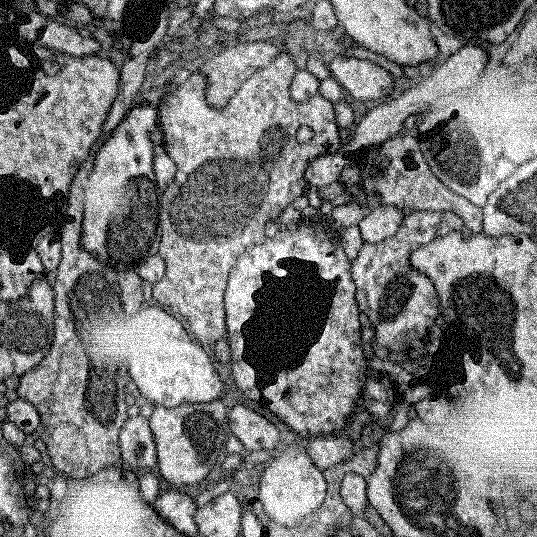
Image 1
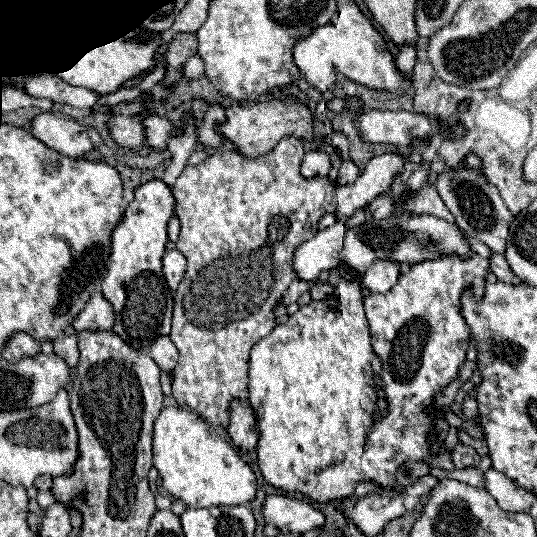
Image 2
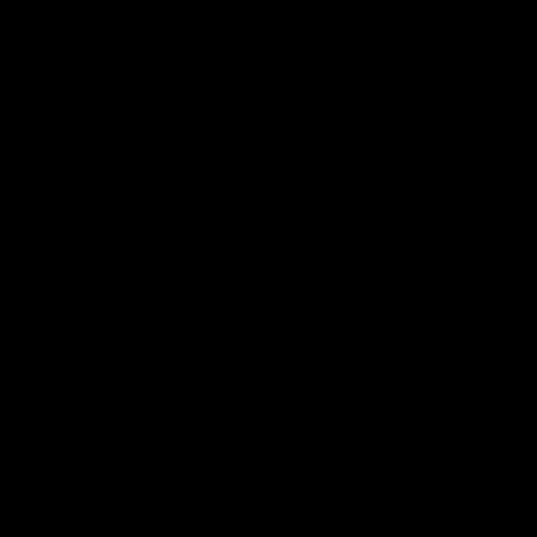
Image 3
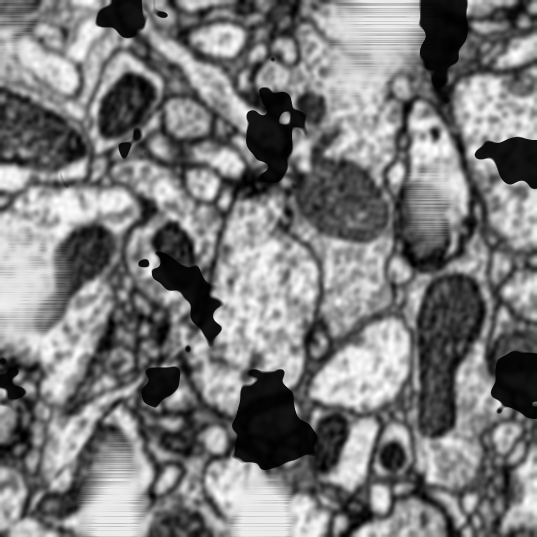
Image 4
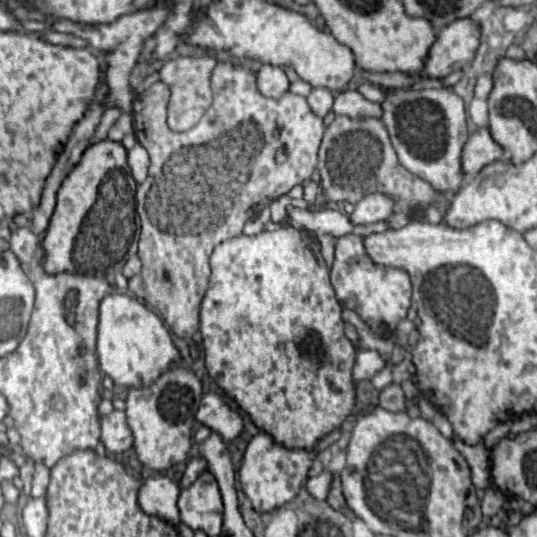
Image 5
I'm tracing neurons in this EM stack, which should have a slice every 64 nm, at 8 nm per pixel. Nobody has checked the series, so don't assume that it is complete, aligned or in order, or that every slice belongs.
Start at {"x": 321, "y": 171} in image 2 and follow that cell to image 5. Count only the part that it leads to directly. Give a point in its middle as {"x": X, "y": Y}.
{"x": 272, "y": 81}

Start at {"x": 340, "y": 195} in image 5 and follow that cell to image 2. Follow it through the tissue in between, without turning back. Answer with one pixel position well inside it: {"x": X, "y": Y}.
{"x": 499, "y": 263}

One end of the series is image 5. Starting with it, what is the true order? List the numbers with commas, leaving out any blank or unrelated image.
5, 1, 4, 2

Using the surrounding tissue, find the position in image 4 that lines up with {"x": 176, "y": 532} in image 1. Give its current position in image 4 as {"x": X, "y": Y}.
{"x": 347, "y": 532}

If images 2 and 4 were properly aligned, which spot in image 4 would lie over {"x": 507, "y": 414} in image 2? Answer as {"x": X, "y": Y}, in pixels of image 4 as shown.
{"x": 76, "y": 321}

